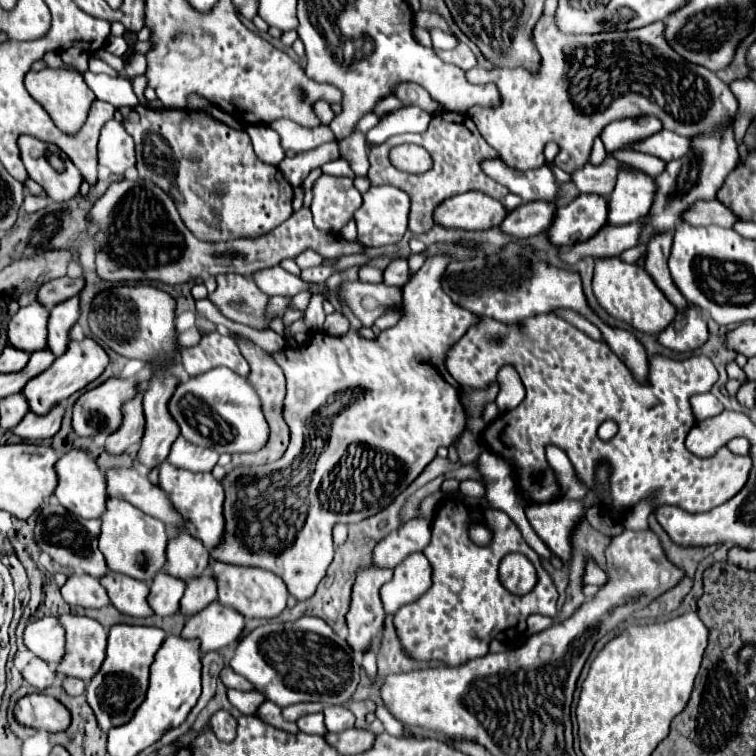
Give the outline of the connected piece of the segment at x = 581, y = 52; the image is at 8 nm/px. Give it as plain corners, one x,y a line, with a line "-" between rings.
543,15
533,29
533,41
537,51
541,53
541,67
535,75
529,71
517,69
491,69
485,71
481,67
473,67
465,73
469,83
485,85
495,83
499,89
501,103
495,109
485,109
473,105
469,109
469,117
477,125
479,133
485,141
497,149
499,157
517,171
537,169
544,165
544,147
547,141
555,141
559,145
559,155
555,157
557,167
567,173
573,173
585,161
589,161
589,153
595,137
603,131
603,127
621,117
639,117
639,115
655,115
661,119
663,127
675,131
683,137
701,135
723,121
733,121
737,113
737,99
731,89
709,69
687,63
679,53
675,53
665,41
665,23
657,21
641,29
633,31
611,31
611,33
595,33
595,35
569,35
561,33
555,23
555,15

